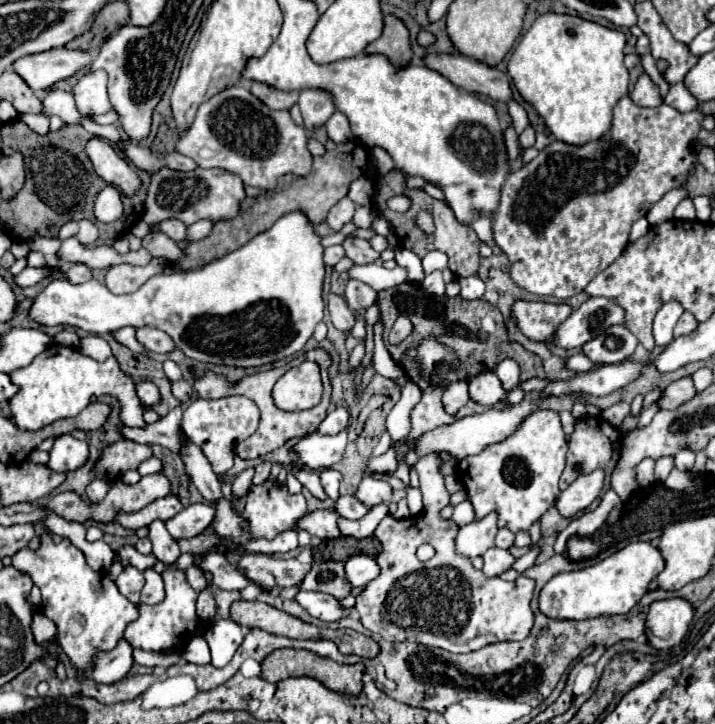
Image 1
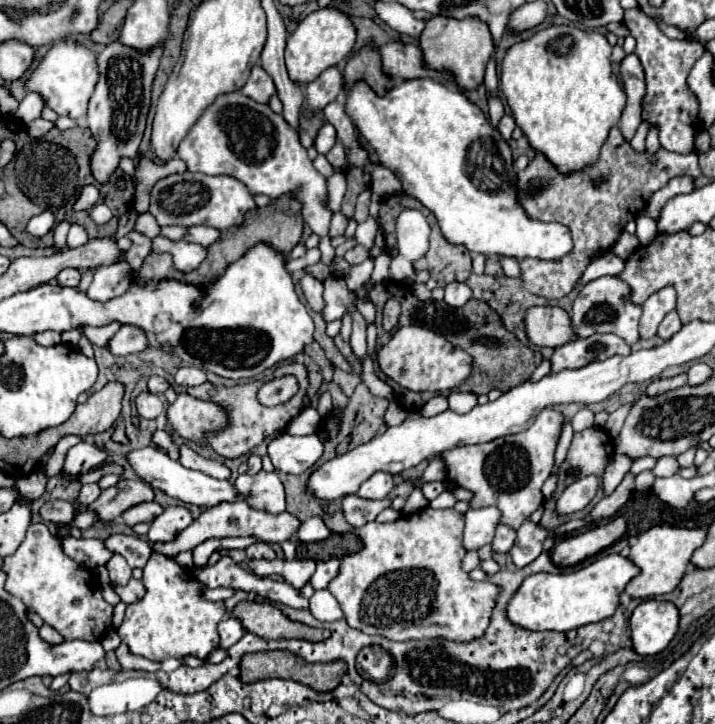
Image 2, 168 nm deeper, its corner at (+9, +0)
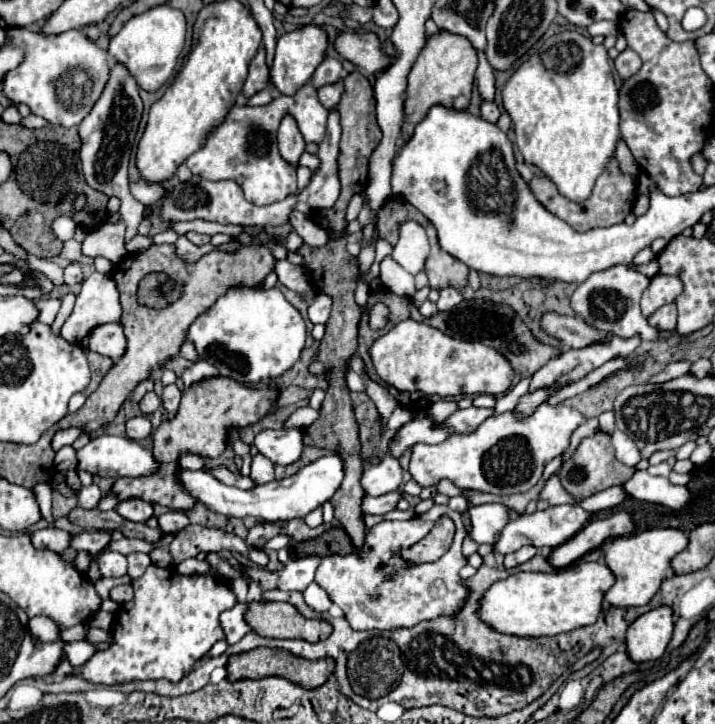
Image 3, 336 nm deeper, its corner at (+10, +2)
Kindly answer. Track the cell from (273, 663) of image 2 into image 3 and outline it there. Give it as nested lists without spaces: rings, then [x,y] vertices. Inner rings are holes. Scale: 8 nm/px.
[[[258,647],[258,649],[252,649],[252,651],[246,651],[246,653],[238,653],[238,655],[230,655],[228,657],[228,681],[234,683],[234,681],[240,681],[240,679],[264,679],[264,677],[284,677],[304,689],[316,689],[320,685],[326,683],[326,679],[332,675],[336,663],[334,659],[330,657],[324,657],[324,659],[318,659],[318,661],[310,661],[310,659],[304,659],[304,657],[296,657],[288,651],[282,651],[282,649],[268,649],[268,647]]]

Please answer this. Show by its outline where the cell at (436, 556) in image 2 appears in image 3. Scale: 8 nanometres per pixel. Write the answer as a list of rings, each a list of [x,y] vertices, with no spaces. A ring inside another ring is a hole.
[[[434,505],[428,513],[418,515],[414,519],[410,519],[410,521],[382,521],[382,523],[368,529],[362,557],[358,557],[354,553],[344,555],[344,557],[342,555],[322,557],[322,561],[320,561],[320,565],[316,569],[314,583],[318,583],[328,593],[330,601],[344,611],[350,627],[358,629],[358,631],[366,631],[366,629],[386,631],[386,629],[398,629],[398,627],[414,627],[416,623],[426,621],[426,619],[430,621],[430,619],[440,617],[440,615],[452,615],[452,613],[456,613],[460,609],[462,599],[468,595],[468,591],[462,585],[462,579],[458,575],[458,571],[466,565],[466,559],[462,555],[462,537],[464,535],[466,535],[466,531],[464,531],[460,513],[452,511],[448,505]],[[444,515],[450,517],[454,521],[454,525],[456,525],[454,541],[452,541],[452,547],[448,549],[448,553],[444,553],[444,557],[440,557],[438,561],[426,563],[426,565],[414,565],[414,567],[408,567],[408,565],[393,566],[393,563],[402,563],[402,559],[396,559],[398,551],[418,543],[420,539],[424,539],[424,535],[428,535],[428,531],[434,527],[434,523]]]

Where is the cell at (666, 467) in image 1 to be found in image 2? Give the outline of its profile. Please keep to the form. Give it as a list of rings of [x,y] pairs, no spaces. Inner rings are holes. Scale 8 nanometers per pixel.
[[[661,457],[653,467],[655,477],[669,477],[669,475],[675,475],[677,471],[679,471],[679,463],[675,457]]]

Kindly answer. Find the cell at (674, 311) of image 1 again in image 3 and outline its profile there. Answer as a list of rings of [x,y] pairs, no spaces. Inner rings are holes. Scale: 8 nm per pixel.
[[[656,275],[652,277],[650,285],[642,293],[642,313],[644,317],[650,317],[658,307],[672,303],[680,293],[684,285],[674,275]]]

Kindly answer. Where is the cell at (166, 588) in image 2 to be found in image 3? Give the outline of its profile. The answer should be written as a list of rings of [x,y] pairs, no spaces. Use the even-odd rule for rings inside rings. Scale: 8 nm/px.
[[[150,565],[150,567],[144,571],[144,575],[142,575],[140,579],[136,579],[132,585],[134,585],[134,597],[132,597],[126,605],[120,605],[118,611],[116,611],[116,623],[114,623],[114,627],[112,627],[112,643],[110,643],[110,647],[108,647],[108,649],[98,649],[98,651],[96,651],[84,665],[80,665],[80,667],[70,665],[70,661],[64,657],[64,659],[58,663],[58,669],[54,669],[56,679],[58,679],[58,677],[64,677],[64,675],[78,675],[78,677],[82,677],[82,679],[86,679],[86,681],[90,681],[90,683],[104,683],[104,685],[132,683],[132,681],[142,681],[142,679],[182,681],[182,677],[186,677],[186,673],[190,673],[190,669],[194,669],[196,661],[200,661],[200,659],[212,649],[212,645],[214,645],[216,641],[220,641],[220,639],[226,637],[224,631],[222,631],[222,625],[220,625],[220,619],[218,619],[218,617],[220,617],[222,611],[232,609],[232,607],[238,603],[238,601],[236,601],[236,595],[232,593],[232,589],[228,587],[226,581],[222,581],[222,579],[218,579],[218,577],[212,577],[212,575],[192,575],[192,577],[186,577],[186,575],[174,573],[172,567],[160,569],[160,567],[156,567],[156,565]]]

